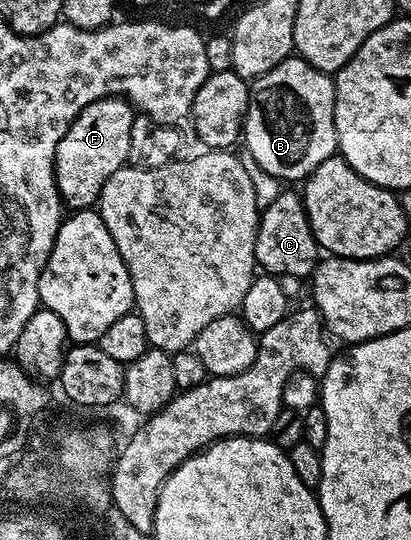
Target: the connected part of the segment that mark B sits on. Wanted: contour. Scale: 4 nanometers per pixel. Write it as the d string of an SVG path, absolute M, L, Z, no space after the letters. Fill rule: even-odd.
M291 57L280 61L276 69L268 69L260 78L250 83L250 100L246 106L244 120L245 150L259 163L260 169L266 170L272 177L305 180L324 161L335 158L338 151L336 121L334 120L334 80L327 72L308 65L308 61Z

